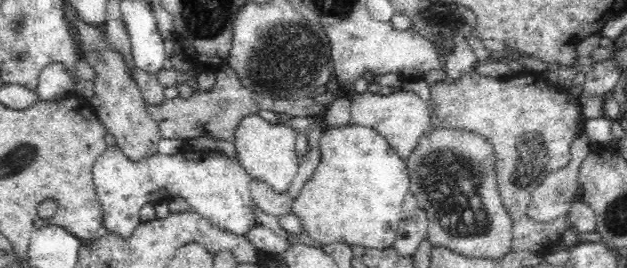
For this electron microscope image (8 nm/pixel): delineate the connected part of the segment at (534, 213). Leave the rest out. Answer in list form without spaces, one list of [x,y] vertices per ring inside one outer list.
[[[581,126],[579,136],[571,144],[571,160],[557,172],[551,172],[543,184],[539,184],[531,196],[529,216],[537,222],[549,222],[557,216],[569,214],[573,202],[579,198],[579,168],[583,158],[589,154],[591,140],[585,134],[585,126]]]

